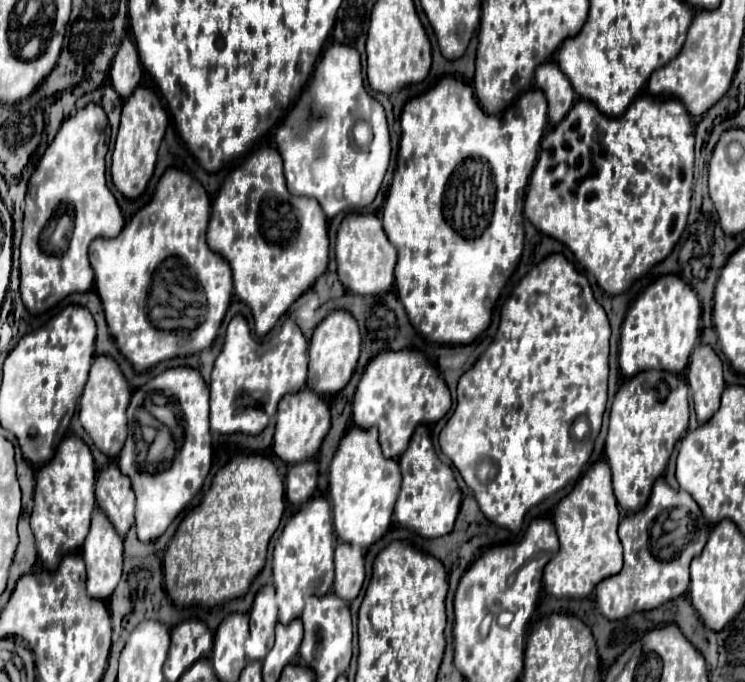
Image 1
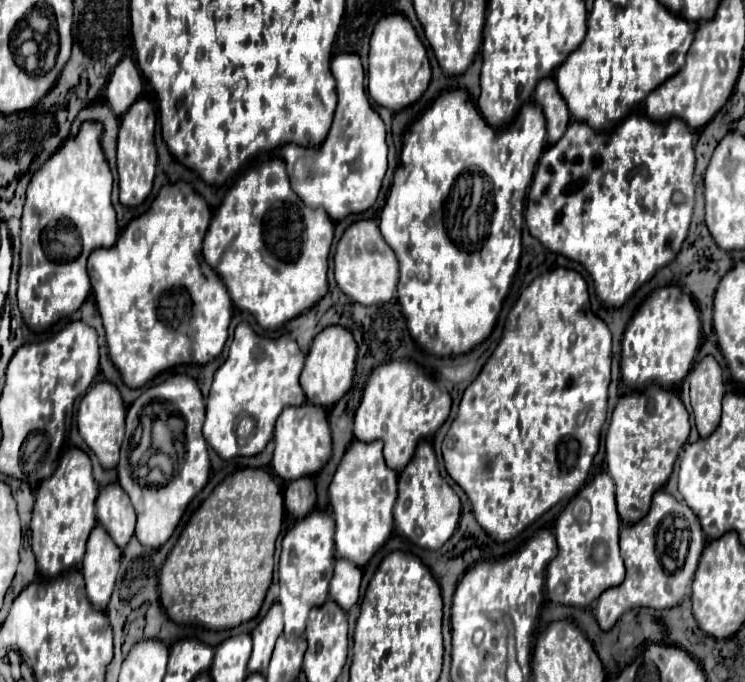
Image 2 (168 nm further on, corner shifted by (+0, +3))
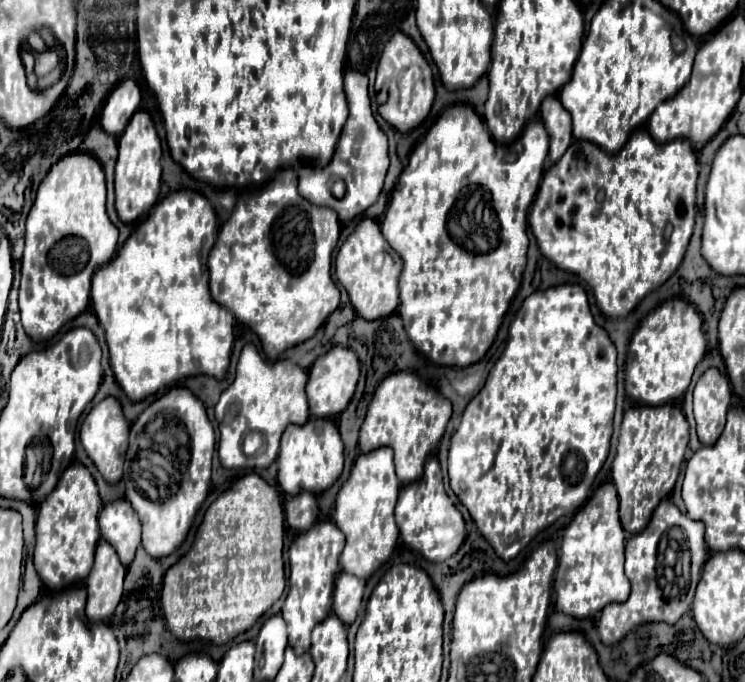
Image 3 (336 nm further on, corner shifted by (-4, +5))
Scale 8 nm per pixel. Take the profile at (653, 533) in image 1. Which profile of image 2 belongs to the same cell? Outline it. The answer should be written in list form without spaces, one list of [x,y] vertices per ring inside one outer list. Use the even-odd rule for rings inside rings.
[[[657,490],[653,494],[653,504],[651,504],[649,514],[645,518],[641,518],[639,522],[625,524],[621,528],[619,544],[621,544],[621,556],[625,560],[627,576],[619,586],[607,588],[597,598],[595,618],[601,626],[601,630],[611,630],[615,626],[615,622],[621,618],[621,614],[625,614],[627,610],[631,610],[635,606],[649,606],[655,610],[663,610],[663,608],[671,608],[677,602],[681,602],[693,582],[693,574],[697,570],[697,560],[705,548],[705,536],[703,536],[699,518],[685,502],[675,500],[665,490]]]

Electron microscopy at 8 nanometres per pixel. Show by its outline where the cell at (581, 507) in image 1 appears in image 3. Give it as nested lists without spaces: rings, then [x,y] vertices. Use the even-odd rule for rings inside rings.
[[[603,484],[565,528],[555,572],[557,608],[573,618],[597,618],[611,602],[625,602],[631,584],[623,572],[625,532],[619,522],[619,500],[613,484]]]

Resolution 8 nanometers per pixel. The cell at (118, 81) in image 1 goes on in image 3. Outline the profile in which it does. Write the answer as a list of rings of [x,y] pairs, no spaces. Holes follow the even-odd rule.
[[[133,80],[121,82],[117,90],[113,90],[101,112],[101,128],[111,136],[121,136],[129,118],[139,110],[141,92]]]

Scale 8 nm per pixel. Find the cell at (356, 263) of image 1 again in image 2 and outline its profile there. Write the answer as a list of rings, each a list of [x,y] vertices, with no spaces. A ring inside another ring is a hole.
[[[357,220],[341,236],[335,250],[335,280],[343,294],[359,304],[381,304],[395,296],[397,288],[397,258],[385,244],[375,220]]]

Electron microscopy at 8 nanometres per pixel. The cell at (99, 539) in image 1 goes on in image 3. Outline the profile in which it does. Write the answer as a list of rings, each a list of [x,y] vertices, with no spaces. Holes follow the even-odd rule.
[[[105,540],[99,542],[95,552],[93,570],[85,582],[87,588],[87,618],[91,622],[107,622],[117,604],[121,602],[121,588],[125,566],[121,566],[117,552]]]

